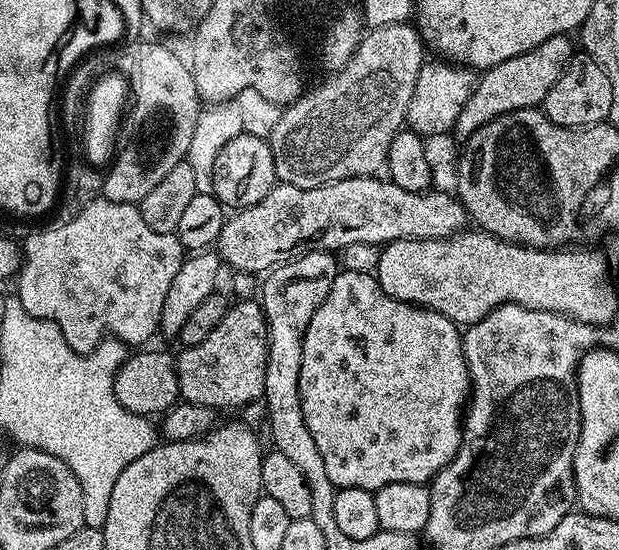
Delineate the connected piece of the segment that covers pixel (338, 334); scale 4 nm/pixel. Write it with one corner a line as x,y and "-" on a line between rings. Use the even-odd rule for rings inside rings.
340,269
333,280
333,288
329,296
325,296
325,304
313,312
313,320
309,320
309,328
305,332
305,348
301,356
301,412
305,416
305,424
309,424
309,432
313,432
313,441
321,452
321,460
325,460
325,473
338,489
365,488
369,491
385,488
390,482
430,483
457,456
459,446
463,442
463,419
465,407
471,392
471,377
467,371
467,361
463,355
463,336
460,327
432,310
424,310
422,306
412,306
409,302
398,302
380,288
374,273
362,274

